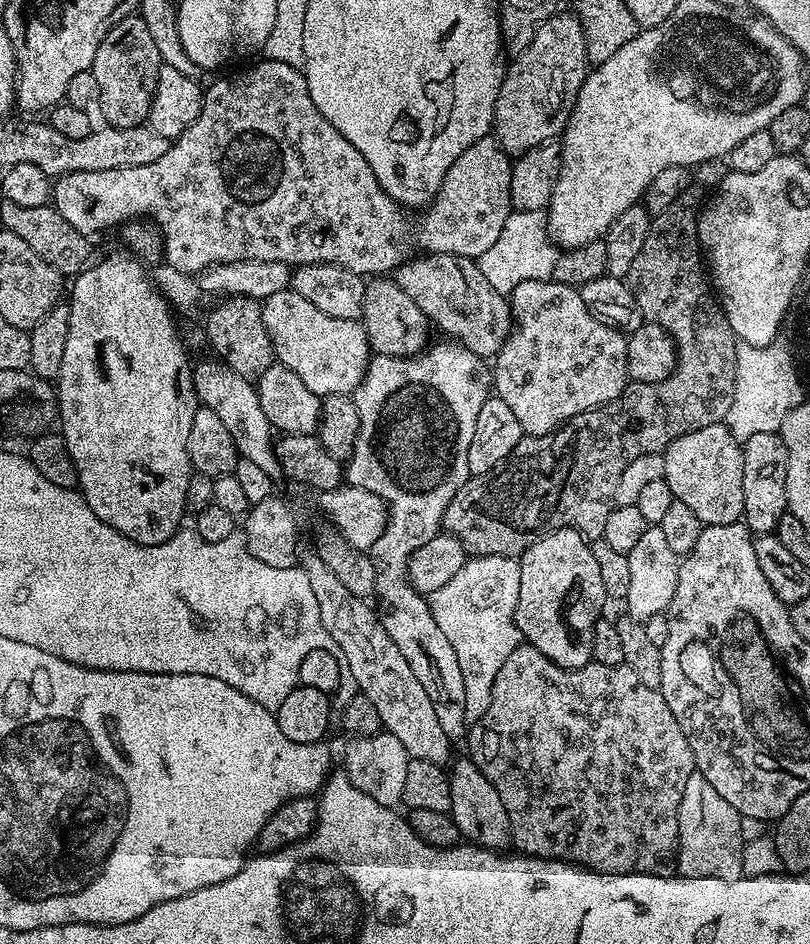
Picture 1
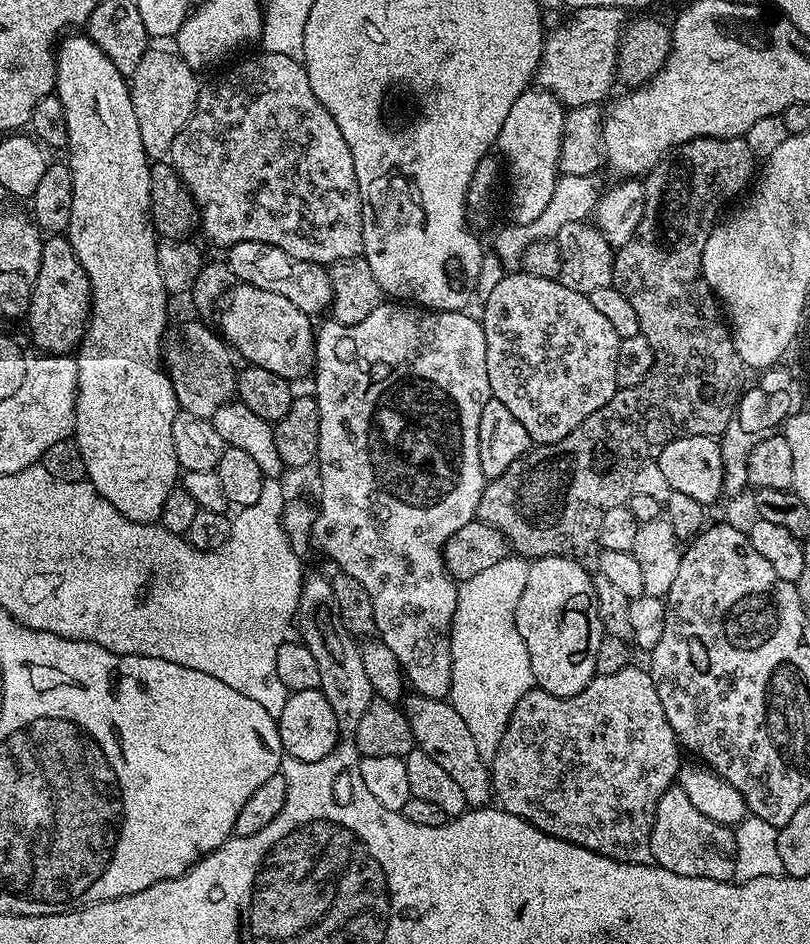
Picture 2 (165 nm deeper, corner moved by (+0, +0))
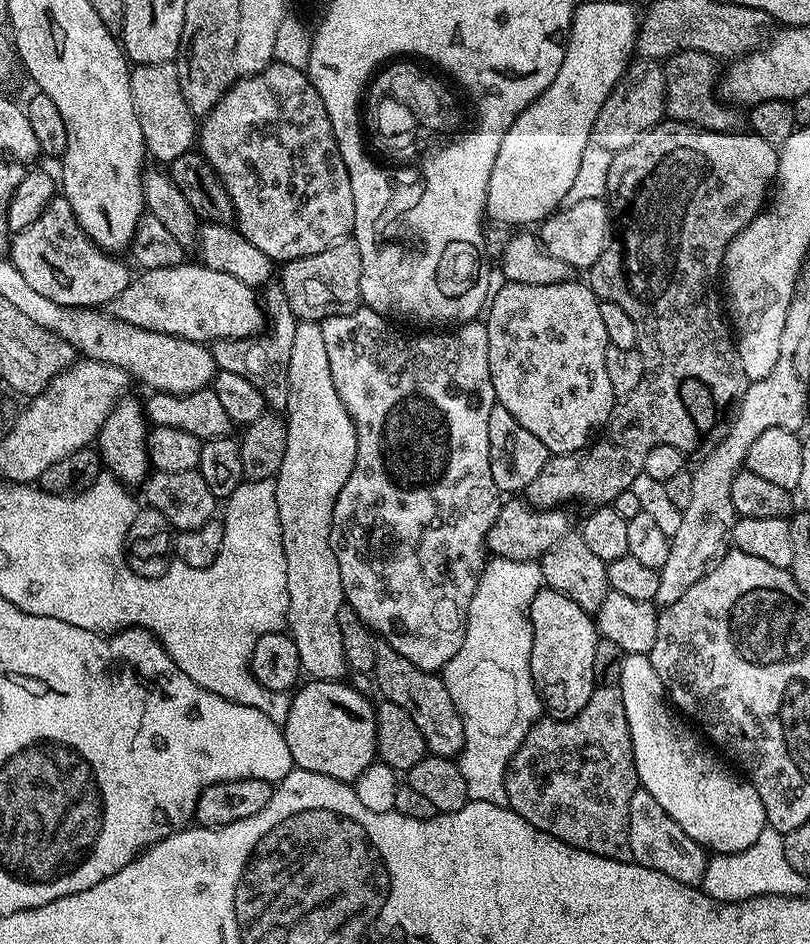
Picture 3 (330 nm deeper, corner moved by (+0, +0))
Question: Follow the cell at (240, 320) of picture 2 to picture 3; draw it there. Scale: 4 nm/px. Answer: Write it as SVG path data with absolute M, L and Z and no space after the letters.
M183 262L165 269L146 269L114 298L111 315L158 334L174 334L199 344L217 340L247 340L266 328L266 313L257 289L230 274L210 270L199 262Z

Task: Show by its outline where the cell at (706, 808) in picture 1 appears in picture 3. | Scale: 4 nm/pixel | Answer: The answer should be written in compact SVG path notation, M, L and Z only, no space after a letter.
M643 790L636 791L634 798L630 798L627 851L630 853L630 856L632 852L631 859L635 863L646 866L650 870L658 870L678 882L693 886L699 885L703 881L710 859L706 849L698 842L694 842L694 838L690 838L690 834L686 834L686 830L682 830L682 826L678 826L678 822L674 822L674 818L670 818L666 814L666 810L662 810L662 806L658 806L658 802L654 800L650 793Z

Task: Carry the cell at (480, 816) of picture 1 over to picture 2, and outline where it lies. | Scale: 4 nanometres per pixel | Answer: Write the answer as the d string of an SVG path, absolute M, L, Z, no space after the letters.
M408 694L403 697L402 707L412 722L412 733L416 739L415 747L430 754L450 778L454 778L455 784L462 789L466 797L469 809L485 807L493 799L492 773L489 761L478 754L478 746L474 743L474 737L470 734L466 722L462 722L458 710L447 699L435 700L415 694Z

